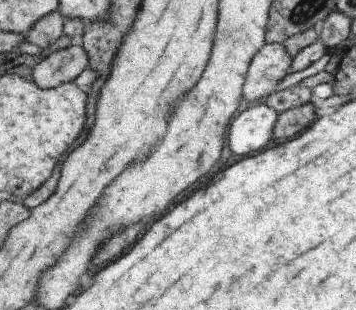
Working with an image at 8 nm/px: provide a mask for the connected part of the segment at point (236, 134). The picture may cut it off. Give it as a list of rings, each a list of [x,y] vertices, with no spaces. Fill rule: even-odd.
[[[257,103],[241,111],[227,129],[227,147],[233,155],[245,157],[271,145],[272,125],[277,113],[265,104]]]

